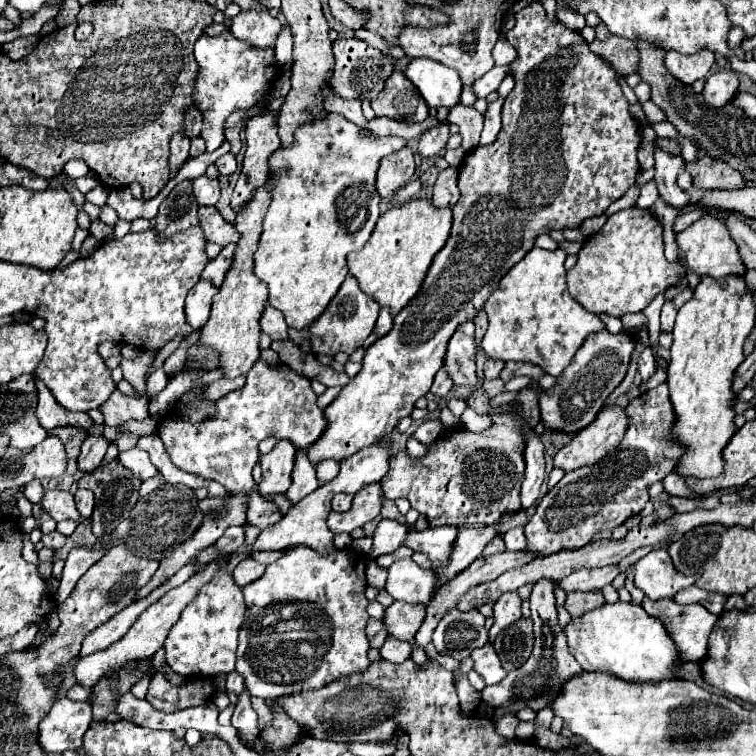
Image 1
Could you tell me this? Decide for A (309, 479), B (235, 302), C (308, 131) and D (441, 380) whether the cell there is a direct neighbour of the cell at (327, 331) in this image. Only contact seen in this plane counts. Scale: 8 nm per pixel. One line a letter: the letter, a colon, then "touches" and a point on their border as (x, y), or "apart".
A: apart
B: apart
C: touches (329, 302)
D: apart

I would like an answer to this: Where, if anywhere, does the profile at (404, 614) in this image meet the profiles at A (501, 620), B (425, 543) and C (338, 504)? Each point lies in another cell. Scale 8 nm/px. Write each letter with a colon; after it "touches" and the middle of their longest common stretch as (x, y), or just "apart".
A: apart
B: apart
C: apart

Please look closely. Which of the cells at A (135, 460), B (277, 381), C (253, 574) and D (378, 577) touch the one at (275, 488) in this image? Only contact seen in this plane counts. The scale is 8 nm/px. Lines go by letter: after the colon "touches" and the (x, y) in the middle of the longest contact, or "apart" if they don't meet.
A: apart
B: touches (261, 494)
C: apart
D: apart

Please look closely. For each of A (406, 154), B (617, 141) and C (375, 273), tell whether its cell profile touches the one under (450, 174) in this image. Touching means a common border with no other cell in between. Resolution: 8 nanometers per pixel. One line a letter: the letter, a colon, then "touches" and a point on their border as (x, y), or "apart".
A: apart
B: touches (458, 187)
C: touches (439, 207)

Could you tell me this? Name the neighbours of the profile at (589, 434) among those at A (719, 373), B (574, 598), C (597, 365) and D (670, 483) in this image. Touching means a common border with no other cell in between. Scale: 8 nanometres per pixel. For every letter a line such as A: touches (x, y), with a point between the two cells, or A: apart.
A: apart
B: apart
C: touches (591, 422)
D: apart

